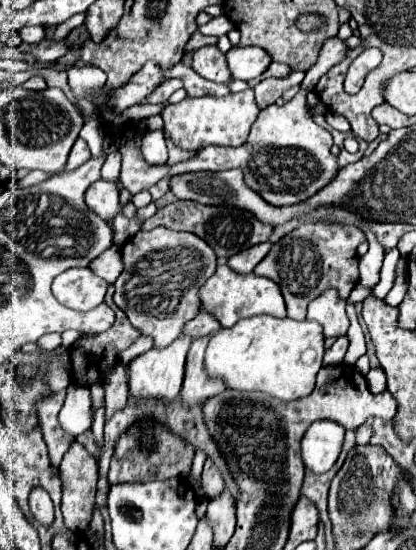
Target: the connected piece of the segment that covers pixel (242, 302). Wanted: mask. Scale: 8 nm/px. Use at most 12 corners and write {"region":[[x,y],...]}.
{"region":[[218,265],[198,291],[222,327],[286,317],[280,287]]}

